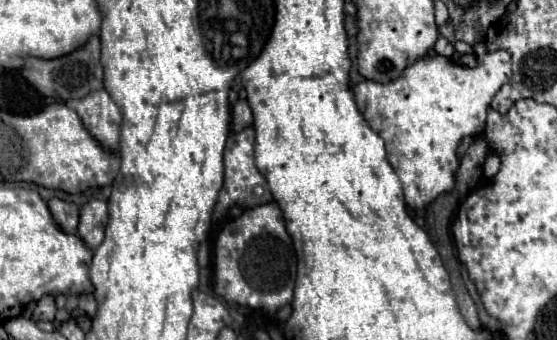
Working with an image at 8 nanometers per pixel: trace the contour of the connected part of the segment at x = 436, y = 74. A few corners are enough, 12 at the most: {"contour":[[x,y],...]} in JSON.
{"contour":[[510,53],[474,69],[436,55],[360,81],[406,205],[454,189],[460,141],[484,131]]}

